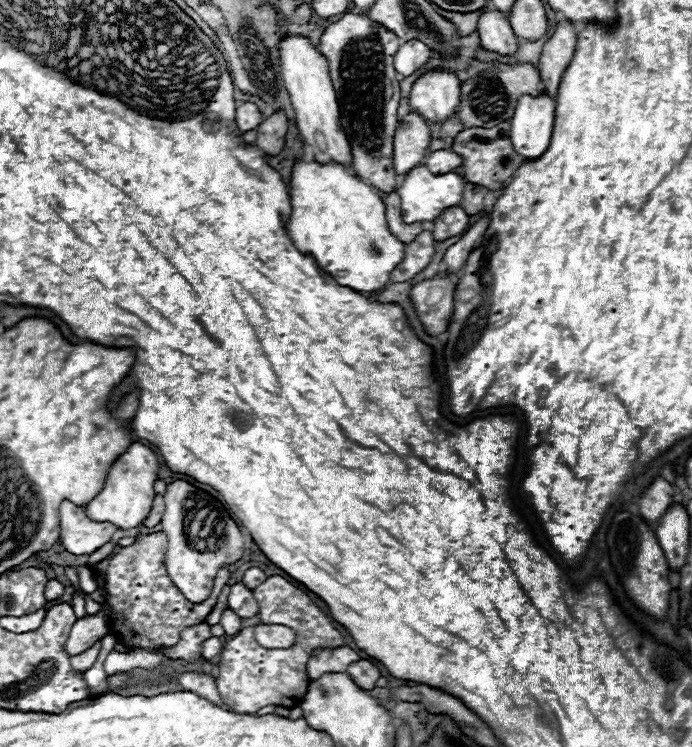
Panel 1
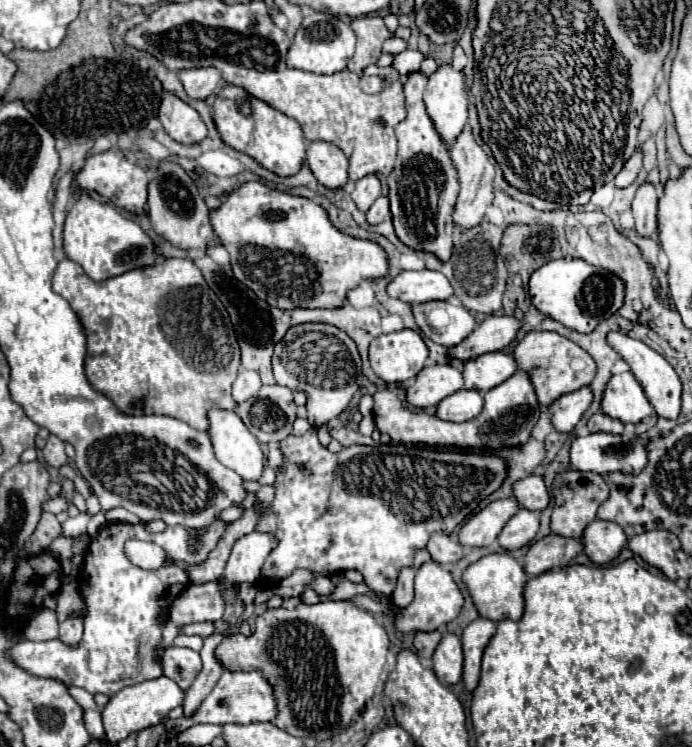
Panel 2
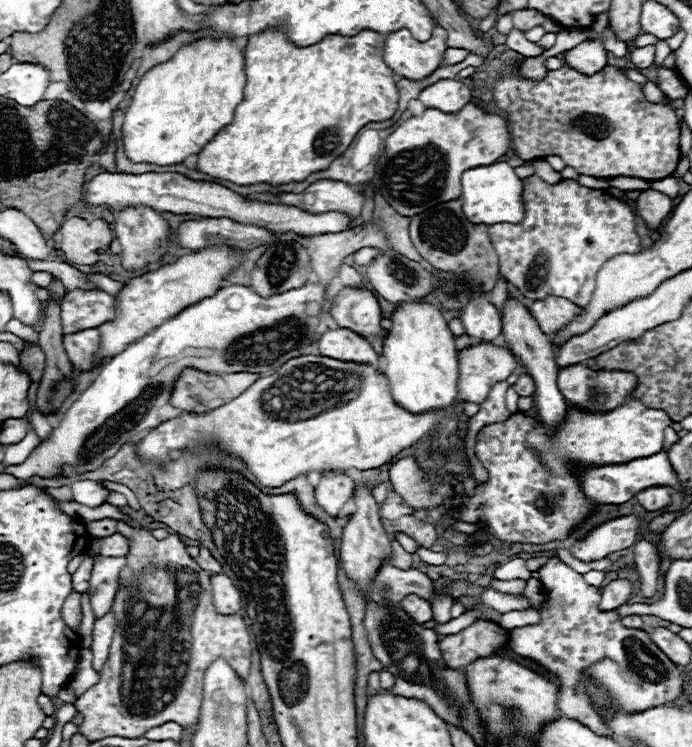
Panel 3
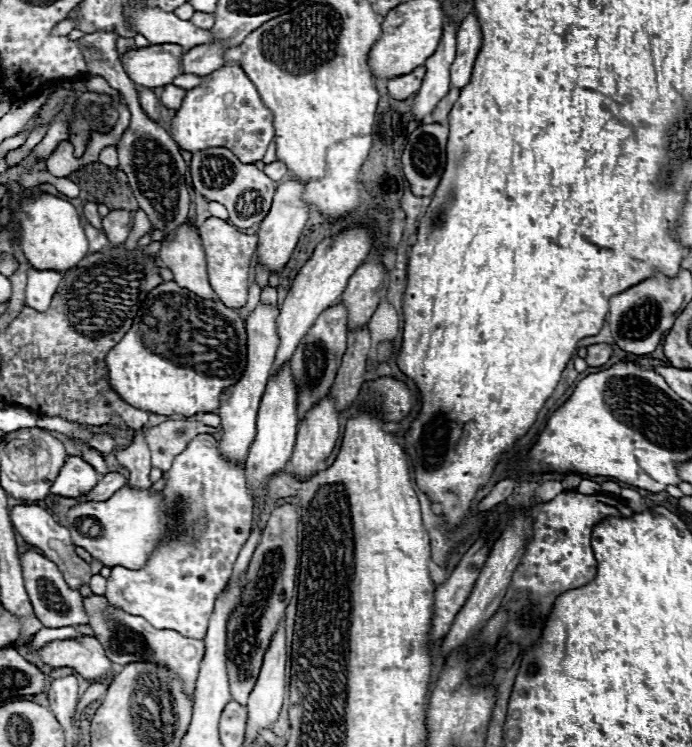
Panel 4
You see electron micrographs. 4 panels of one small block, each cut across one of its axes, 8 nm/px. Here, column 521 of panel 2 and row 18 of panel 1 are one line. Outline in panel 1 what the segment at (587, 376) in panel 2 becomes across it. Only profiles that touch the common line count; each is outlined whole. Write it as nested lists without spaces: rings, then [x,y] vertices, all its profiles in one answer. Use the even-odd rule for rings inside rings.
[[[344,14],[324,30],[318,44],[320,54],[328,60],[330,80],[340,104],[342,128],[354,156],[354,172],[386,194],[396,188],[392,140],[398,126],[396,110],[400,102],[400,84],[392,62],[398,48],[400,38],[394,32],[388,32],[384,26],[360,14]]]

